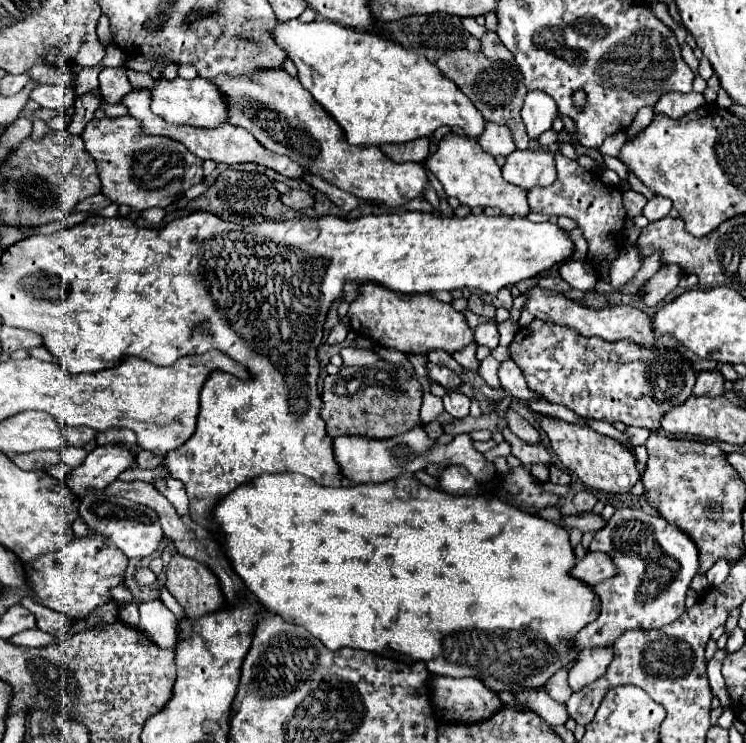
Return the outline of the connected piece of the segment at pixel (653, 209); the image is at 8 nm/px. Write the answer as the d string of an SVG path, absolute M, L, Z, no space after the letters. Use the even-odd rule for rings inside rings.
M652 197L646 207L644 207L644 215L650 219L650 221L658 221L662 217L666 217L672 209L672 201L670 199L664 199L664 197Z

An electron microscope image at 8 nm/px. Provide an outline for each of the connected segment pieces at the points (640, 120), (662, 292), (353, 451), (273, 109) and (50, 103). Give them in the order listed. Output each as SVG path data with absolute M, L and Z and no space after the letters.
M644 107L644 109L640 109L638 111L638 115L634 117L634 121L631 123L631 127L626 130L626 135L628 138L632 138L635 134L642 129L646 129L650 123L652 123L652 117L654 117L654 111L652 111L652 107Z
M662 265L660 271L646 281L646 291L644 291L646 305L650 305L650 307L658 305L678 285L680 275L682 275L680 267L676 267L676 265Z
M416 425L412 431L394 437L394 439L364 439L364 437L336 437L334 455L344 473L344 477L354 483L380 483L394 479L402 473L416 473L424 469L430 461L426 457L434 441L426 435L422 425Z
M264 71L252 77L230 77L220 75L214 79L214 83L224 91L228 107L230 107L230 123L248 129L268 151L274 151L278 155L288 155L292 161L296 161L302 169L308 169L310 173L322 177L324 181L336 185L338 189L370 201L372 205L386 205L386 207L402 207L410 199L426 199L424 191L428 185L428 173L422 163L392 163L378 147L352 147L344 139L344 131L340 125L304 91L300 81L296 77L290 77L286 71Z
M38 85L30 99L46 109L68 109L74 103L74 91L64 85Z

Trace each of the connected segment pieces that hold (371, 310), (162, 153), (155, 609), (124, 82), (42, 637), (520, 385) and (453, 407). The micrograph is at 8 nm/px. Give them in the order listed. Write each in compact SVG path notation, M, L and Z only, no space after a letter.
M374 283L360 285L360 297L350 305L348 317L356 333L376 341L382 347L408 355L426 357L434 349L456 353L462 347L476 343L464 315L454 311L450 303L436 301L432 295L400 295Z
M130 115L116 119L92 119L84 127L82 139L86 151L96 159L102 193L110 201L128 205L136 211L144 211L148 207L168 207L170 203L176 203L184 191L204 179L202 161L196 155L192 155L182 143L168 137L144 135L140 121Z
M158 599L142 603L138 627L142 627L142 631L146 631L156 645L174 649L178 639L178 619Z
M108 67L100 71L100 93L104 101L118 103L132 89L124 67Z
M40 629L22 631L22 633L18 633L18 635L14 635L10 639L10 643L24 645L24 647L46 647L52 641L54 641L54 635L52 633L46 633L46 631L40 631Z
M511 358L504 363L500 363L500 369L498 369L498 377L500 377L500 383L506 391L510 391L510 395L522 399L522 401L546 401L540 393L532 391L528 385L526 385L526 379L520 371L520 367L512 361Z
M446 391L442 401L444 401L444 409L456 419L466 417L470 411L470 399L460 391Z

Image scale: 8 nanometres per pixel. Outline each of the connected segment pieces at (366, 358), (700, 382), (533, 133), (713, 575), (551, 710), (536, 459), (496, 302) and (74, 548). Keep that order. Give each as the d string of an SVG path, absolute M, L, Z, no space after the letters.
M344 347L340 351L344 365L372 365L376 361L380 361L380 355L372 349L360 349L360 347Z
M702 371L702 373L698 373L692 395L696 395L696 397L700 397L700 395L718 397L722 393L724 393L724 377L722 377L720 371Z
M530 91L524 99L522 109L522 121L526 125L526 133L530 139L538 139L540 133L552 127L552 121L556 119L556 103L550 95L544 91Z
M718 561L718 563L714 563L712 569L706 573L706 579L708 579L708 583L710 583L712 587L718 587L718 585L722 585L722 583L726 581L728 571L730 571L730 563L728 563L728 561Z
M524 689L518 693L512 693L514 699L522 705L526 705L528 709L536 711L542 719L546 719L552 725L564 725L568 721L568 711L564 705L556 703L554 699L548 697L548 693L544 689Z
M504 429L502 433L504 433L506 441L512 445L512 455L518 457L522 465L526 465L526 467L538 465L538 463L546 465L546 467L552 465L552 457L542 445L528 445L528 443L524 443L510 429Z
M504 287L504 289L500 289L496 295L484 295L482 297L486 303L492 303L494 307L504 307L504 309L512 309L512 295L510 295L510 291Z
M90 531L86 539L74 537L72 543L68 543L64 549L40 555L32 561L32 565L24 565L24 569L28 575L28 591L40 605L56 609L68 615L68 619L78 621L96 611L100 603L110 601L110 587L116 587L124 581L126 565L126 555L120 555L120 551L114 547L106 547L104 537Z

